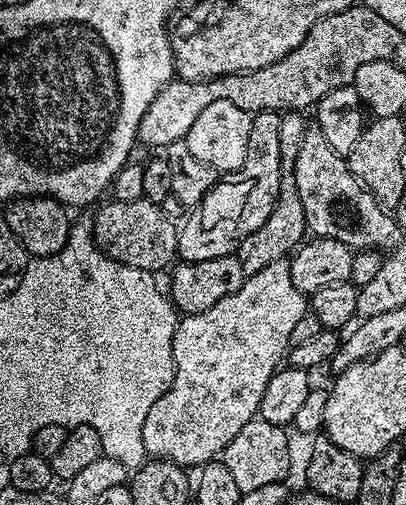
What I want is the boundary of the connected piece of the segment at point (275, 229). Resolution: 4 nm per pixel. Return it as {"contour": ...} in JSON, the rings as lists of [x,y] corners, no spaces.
{"contour":[[[286,112],[280,120],[280,156],[282,157],[282,179],[280,180],[280,192],[268,220],[252,232],[238,245],[236,251],[244,272],[249,276],[268,268],[268,264],[283,261],[291,252],[302,245],[308,234],[306,217],[304,216],[304,204],[300,204],[300,192],[296,192],[296,176],[294,165],[296,156],[300,156],[300,144],[304,144],[304,136],[308,129],[307,115],[302,112]]]}

